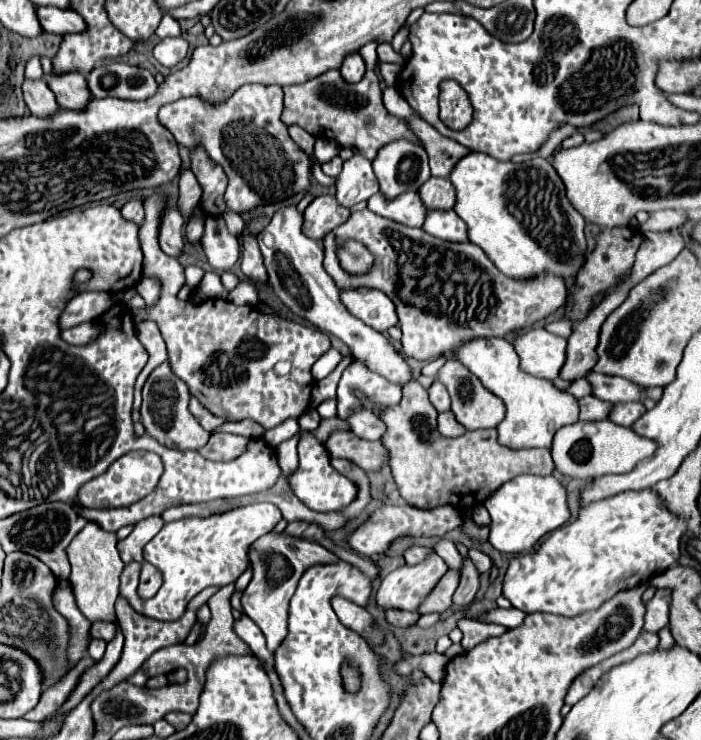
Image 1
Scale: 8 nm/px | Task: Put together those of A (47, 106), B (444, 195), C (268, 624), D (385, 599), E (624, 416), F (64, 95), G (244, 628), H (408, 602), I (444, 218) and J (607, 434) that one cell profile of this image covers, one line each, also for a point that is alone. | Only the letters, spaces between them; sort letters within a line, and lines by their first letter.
A
B
C
D H
E
F
G
I
J

